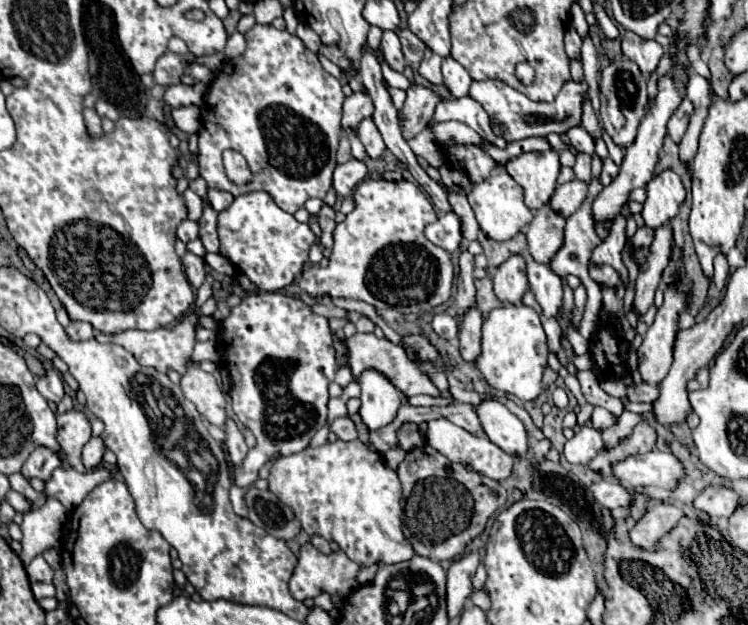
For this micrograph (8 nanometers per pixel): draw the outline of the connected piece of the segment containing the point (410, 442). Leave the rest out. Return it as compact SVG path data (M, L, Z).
M403 423L397 431L397 439L405 451L413 451L415 447L421 447L425 443L425 437L419 431L417 423Z

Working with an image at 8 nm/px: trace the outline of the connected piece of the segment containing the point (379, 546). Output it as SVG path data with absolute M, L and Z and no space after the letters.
M335 441L325 443L317 449L305 449L297 455L281 457L271 473L269 473L269 491L277 495L283 503L287 503L303 529L309 535L321 535L327 541L335 541L351 561L361 567L377 565L393 565L401 561L409 561L415 551L411 543L403 535L403 509L401 509L401 481L397 479L397 471L389 469L383 457L375 451L369 451L363 441Z

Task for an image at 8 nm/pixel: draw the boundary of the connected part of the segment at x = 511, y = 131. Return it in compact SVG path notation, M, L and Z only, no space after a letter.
M489 79L489 81L471 83L469 97L483 105L491 123L497 123L497 125L503 127L503 139L507 143L513 143L513 141L529 139L529 137L547 139L549 133L563 135L571 127L579 127L581 125L581 115L583 115L583 101L587 97L587 89L589 89L589 85L585 81L579 83L579 81L569 79L561 87L561 91L557 93L557 99L553 99L553 103L535 103L527 95L511 89L509 85L505 85L501 81L495 81L495 79Z

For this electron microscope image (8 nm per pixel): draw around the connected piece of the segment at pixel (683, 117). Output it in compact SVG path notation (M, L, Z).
M685 97L683 103L679 105L679 109L675 111L675 115L669 119L669 125L667 125L667 131L669 131L669 137L679 145L681 137L685 135L687 131L687 125L689 125L689 117L693 113L693 103Z

